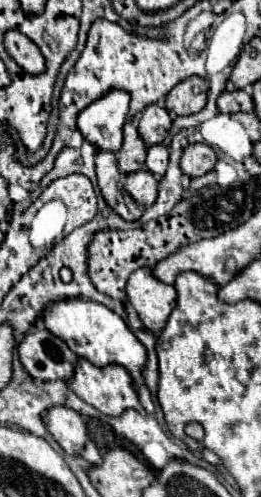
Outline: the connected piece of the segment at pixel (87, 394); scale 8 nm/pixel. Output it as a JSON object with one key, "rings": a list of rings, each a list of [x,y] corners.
{"rings":[[[79,360],[77,366],[75,366],[75,374],[67,380],[67,386],[71,386],[71,390],[81,398],[85,400],[87,404],[95,406],[99,412],[107,414],[107,416],[121,416],[127,408],[135,408],[139,410],[141,414],[145,414],[143,406],[139,404],[139,398],[137,398],[137,392],[135,388],[131,386],[131,376],[129,372],[123,368],[123,366],[117,366],[117,364],[107,364],[103,368],[99,366],[93,366],[89,360]]]}

